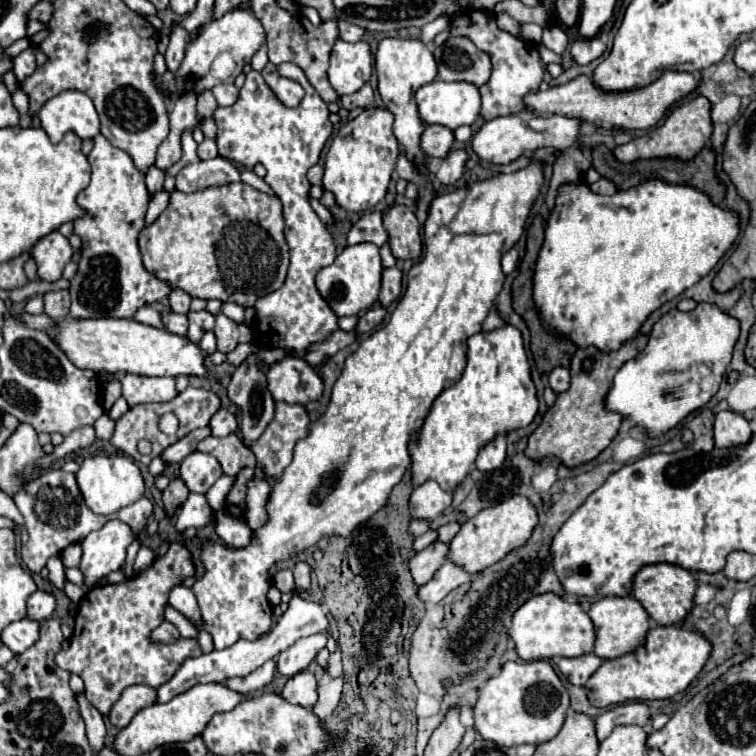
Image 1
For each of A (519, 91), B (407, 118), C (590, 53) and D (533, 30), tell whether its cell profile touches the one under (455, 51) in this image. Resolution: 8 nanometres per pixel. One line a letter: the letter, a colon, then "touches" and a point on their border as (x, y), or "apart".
A: touches (481, 51)
B: touches (435, 61)
C: apart
D: apart

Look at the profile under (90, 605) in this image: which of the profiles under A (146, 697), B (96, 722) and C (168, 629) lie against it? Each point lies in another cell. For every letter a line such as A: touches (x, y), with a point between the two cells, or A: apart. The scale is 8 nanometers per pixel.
A: touches (125, 688)
B: touches (93, 705)
C: touches (158, 641)

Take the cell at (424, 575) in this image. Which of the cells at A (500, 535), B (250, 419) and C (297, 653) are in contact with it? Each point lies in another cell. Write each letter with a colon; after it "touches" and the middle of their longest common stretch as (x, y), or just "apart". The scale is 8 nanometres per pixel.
A: touches (447, 552)
B: apart
C: apart

